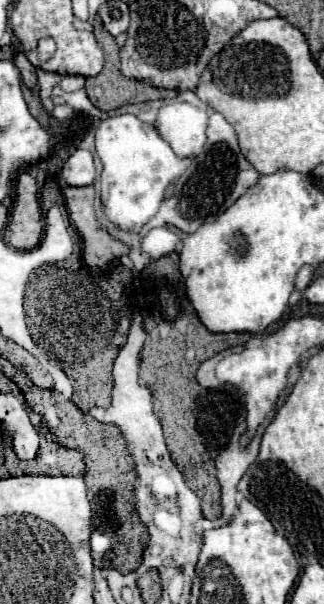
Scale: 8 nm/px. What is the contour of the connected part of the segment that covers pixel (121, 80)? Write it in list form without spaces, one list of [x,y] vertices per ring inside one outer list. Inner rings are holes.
[[[99,16],[95,18],[93,22],[93,32],[95,32],[95,38],[99,42],[99,46],[103,48],[103,54],[105,54],[105,68],[93,76],[93,78],[87,78],[87,84],[85,84],[85,90],[87,90],[87,96],[89,100],[103,112],[111,112],[111,110],[117,110],[125,104],[139,104],[139,102],[149,102],[149,100],[161,100],[161,98],[175,98],[177,92],[175,90],[161,90],[161,88],[153,88],[153,86],[147,86],[139,80],[129,80],[125,76],[121,76],[119,72],[119,48],[117,48],[117,42],[111,34],[107,34],[107,30],[103,28],[103,22],[99,20]]]

